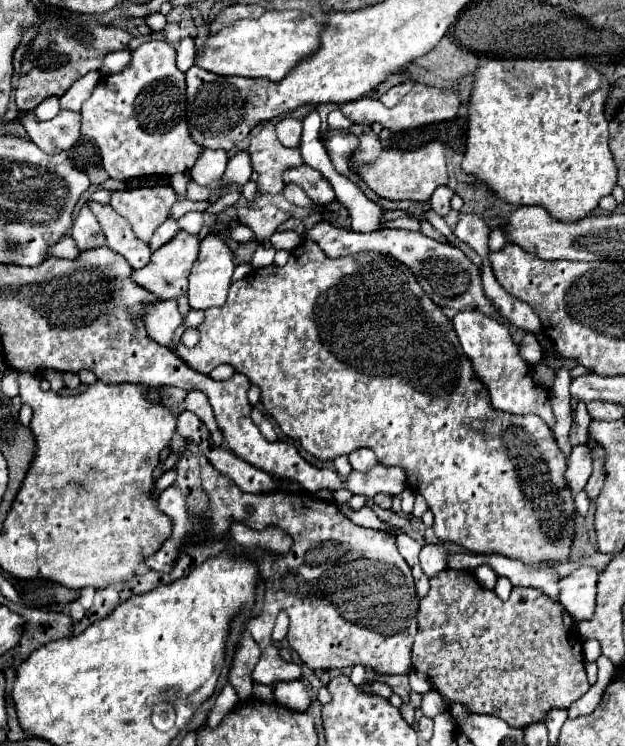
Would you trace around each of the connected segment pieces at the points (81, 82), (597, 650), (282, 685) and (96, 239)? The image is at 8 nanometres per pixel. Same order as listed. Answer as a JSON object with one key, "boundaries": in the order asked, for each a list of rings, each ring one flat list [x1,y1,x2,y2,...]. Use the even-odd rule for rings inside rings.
{"boundaries":[[[89,72,89,74,85,74,83,78,79,78,79,80,61,96,61,108,79,112,81,106,83,106,83,102,91,96,93,88,99,84,99,80,101,80,101,72]],[[587,640,583,644,583,652,585,652,585,660,587,662,595,662,601,656,601,646,597,640]],[[299,680,277,682,273,688,275,688,275,702,283,704,285,708,293,708,293,710,303,712,311,702,307,688]],[[83,206,79,216,75,218,73,228,71,228,71,236,77,244,77,248,81,248,81,250,99,248,105,244,105,236,101,232,101,226,97,224,97,218,93,216,93,212,87,206]]]}

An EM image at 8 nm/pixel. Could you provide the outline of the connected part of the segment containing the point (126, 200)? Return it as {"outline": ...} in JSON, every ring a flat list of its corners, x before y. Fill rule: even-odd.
{"outline":[[143,186,133,190,117,190,111,196,111,206,115,212,125,216,133,226,135,234,149,244,157,226,161,226,167,216,169,208,175,204,177,196,171,186]]}

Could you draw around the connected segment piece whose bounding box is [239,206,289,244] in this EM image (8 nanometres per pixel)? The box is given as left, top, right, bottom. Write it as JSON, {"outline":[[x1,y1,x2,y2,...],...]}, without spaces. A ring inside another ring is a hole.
{"outline":[[263,206,263,208,257,208,257,210,239,208,239,218,241,218,243,224,247,224,255,232,257,242,263,244,271,238,271,234,277,230,277,226,281,222,285,222,289,216,275,206]]}

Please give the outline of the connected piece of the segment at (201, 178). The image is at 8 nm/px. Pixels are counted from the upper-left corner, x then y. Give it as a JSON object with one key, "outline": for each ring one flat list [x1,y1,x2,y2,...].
{"outline":[[203,150,197,164,191,168,191,178,201,186,211,186,225,172,227,154,221,150]]}

